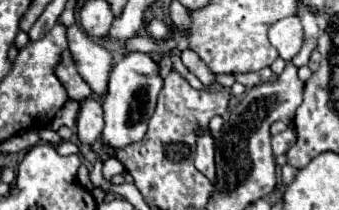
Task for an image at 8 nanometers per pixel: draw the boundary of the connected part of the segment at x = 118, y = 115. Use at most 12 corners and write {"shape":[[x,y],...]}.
{"shape":[[127,53],[109,75],[103,143],[141,141],[163,87],[159,63]]}

